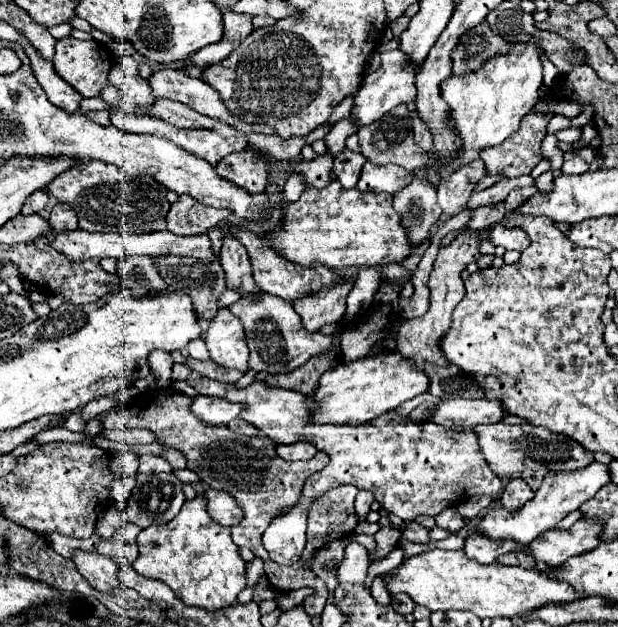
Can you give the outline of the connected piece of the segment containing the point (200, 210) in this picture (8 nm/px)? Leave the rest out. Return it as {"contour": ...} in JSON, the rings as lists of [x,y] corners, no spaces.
{"contour":[[[182,195],[172,203],[166,223],[168,231],[174,235],[202,235],[212,227],[218,227],[222,221],[235,223],[233,213],[228,209],[214,209],[200,205],[190,195]]]}

